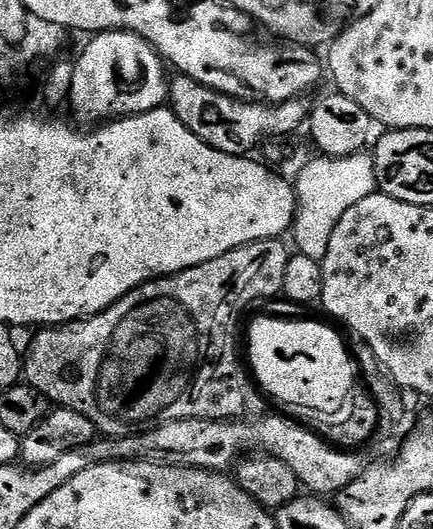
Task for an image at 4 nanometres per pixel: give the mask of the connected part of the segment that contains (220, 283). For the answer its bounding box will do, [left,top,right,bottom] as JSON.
[22,239,290,437]

